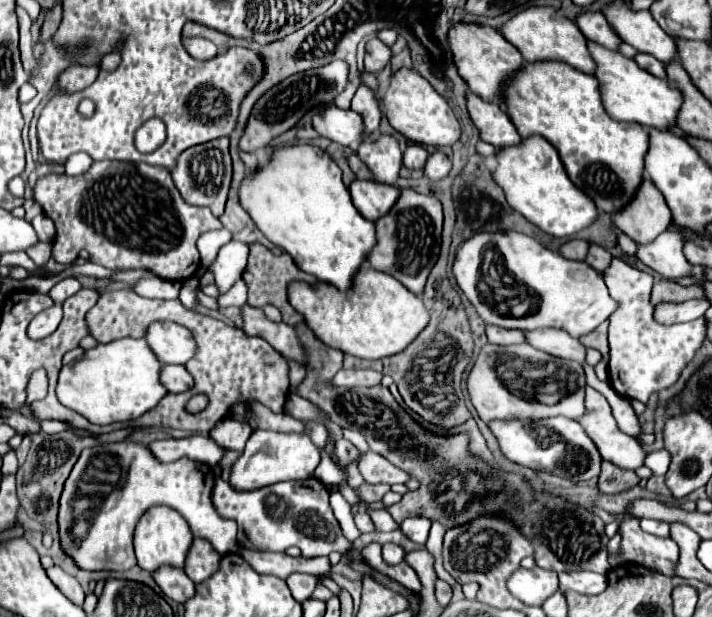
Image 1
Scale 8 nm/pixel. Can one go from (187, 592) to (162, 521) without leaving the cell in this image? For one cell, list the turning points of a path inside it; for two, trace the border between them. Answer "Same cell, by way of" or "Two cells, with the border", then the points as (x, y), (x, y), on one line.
Two cells, with the border (152, 573), (154, 573), (154, 571), (157, 571), (162, 565), (176, 566), (177, 568), (183, 569)

